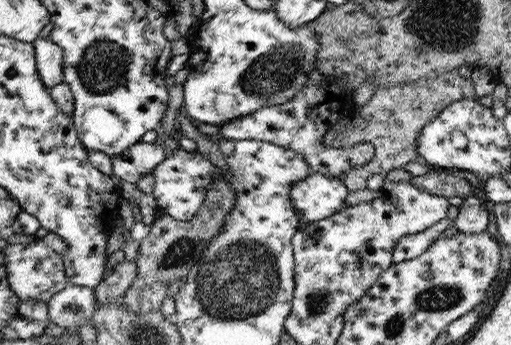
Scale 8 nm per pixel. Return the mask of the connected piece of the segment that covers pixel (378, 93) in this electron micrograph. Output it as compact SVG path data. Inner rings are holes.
M457 70L443 73L438 77L426 77L405 81L400 85L382 85L372 95L367 105L356 113L348 114L340 119L340 123L332 124L322 139L326 148L349 148L359 143L368 142L377 151L375 156L362 167L350 169L344 175L344 181L350 191L366 189L366 180L374 174L386 175L406 163L419 159L418 137L424 127L433 121L449 104L460 99L474 97L474 84L460 76Z

